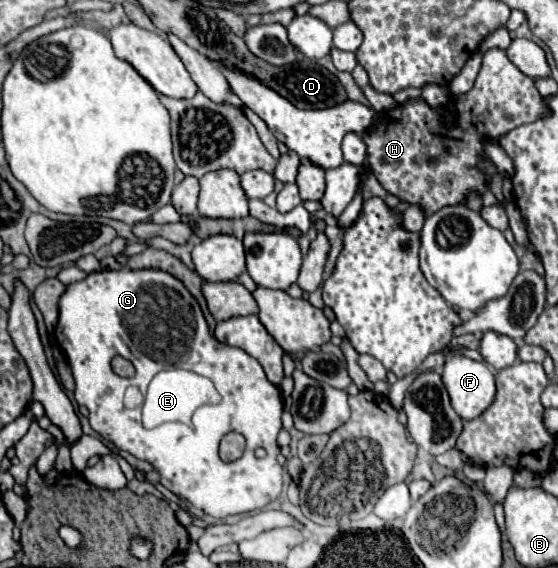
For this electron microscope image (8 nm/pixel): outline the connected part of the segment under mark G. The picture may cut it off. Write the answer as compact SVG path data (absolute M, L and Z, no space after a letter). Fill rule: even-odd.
M131 268L117 270L117 272L101 270L95 274L89 274L85 280L69 284L65 294L61 296L59 324L55 328L55 338L75 378L75 400L77 404L89 410L91 428L103 440L109 440L117 450L125 450L139 460L147 460L159 472L161 484L167 490L171 490L179 498L185 498L191 506L203 510L215 520L221 520L233 514L261 510L269 502L279 498L281 486L283 486L283 468L275 456L279 454L277 434L281 430L281 412L283 412L281 392L275 384L267 380L261 364L253 356L249 356L241 348L221 344L209 332L209 326L201 314L197 300L189 294L189 290L177 278L173 278L171 274L163 270L131 270ZM117 354L131 360L131 364L135 366L133 378L121 378L113 372L111 360ZM171 368L183 368L183 370L189 370L189 372L195 372L199 376L207 376L213 380L223 400L221 404L211 406L211 428L193 428L179 422L171 422L171 424L163 424L163 426L147 430L141 424L141 408L127 410L123 406L123 394L127 386L139 386L139 390L145 392L151 378L157 372L171 370ZM229 432L243 434L247 440L247 448L241 460L225 464L219 458L219 442ZM257 448L265 449L266 456L258 458L255 454Z

